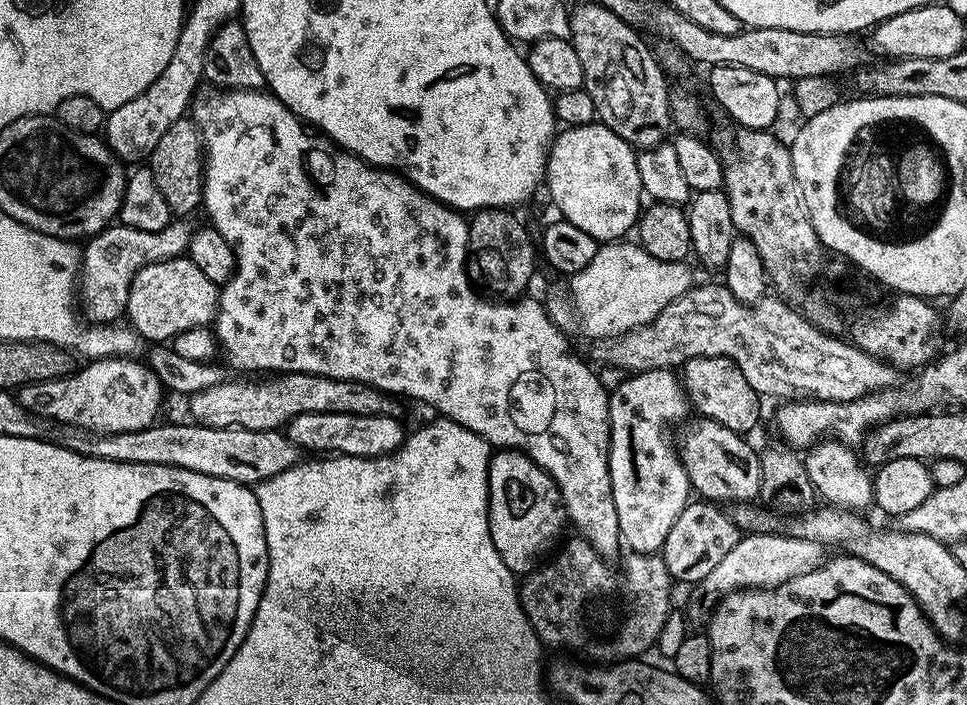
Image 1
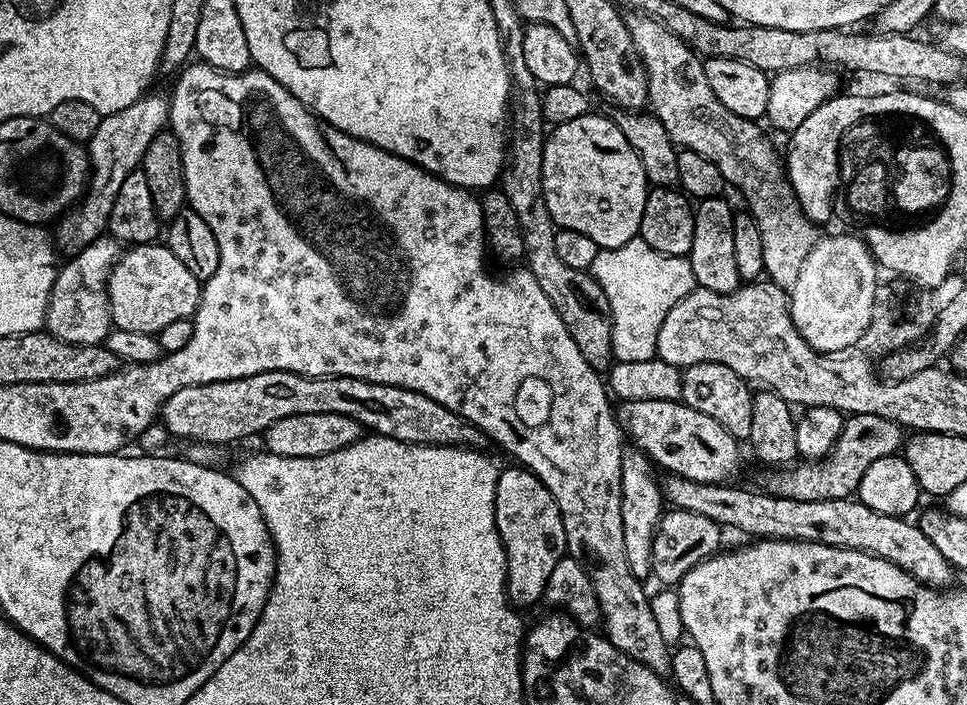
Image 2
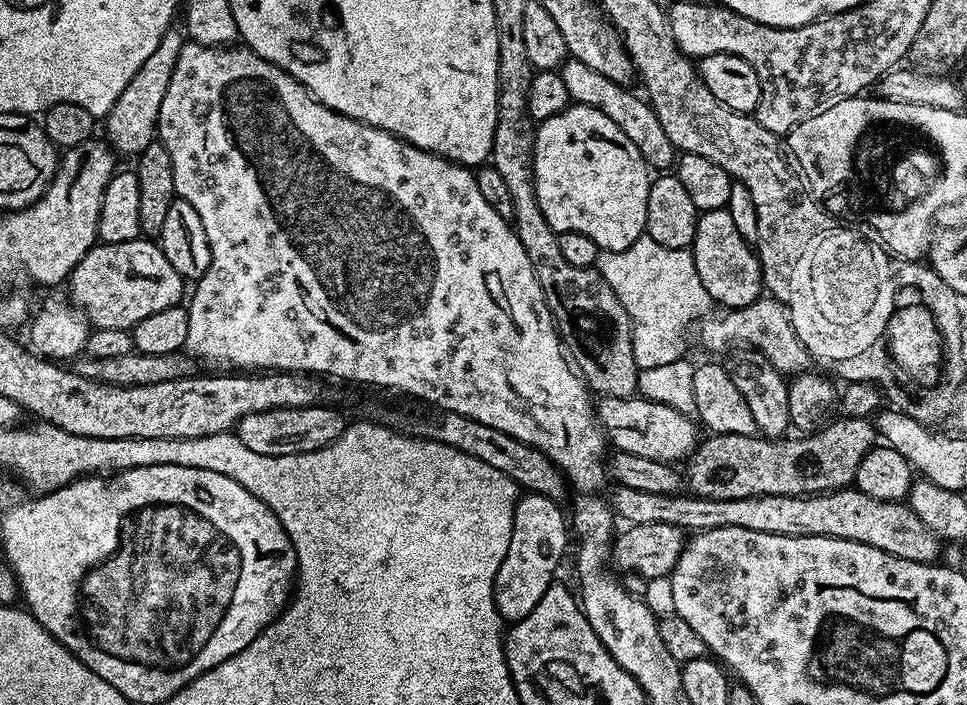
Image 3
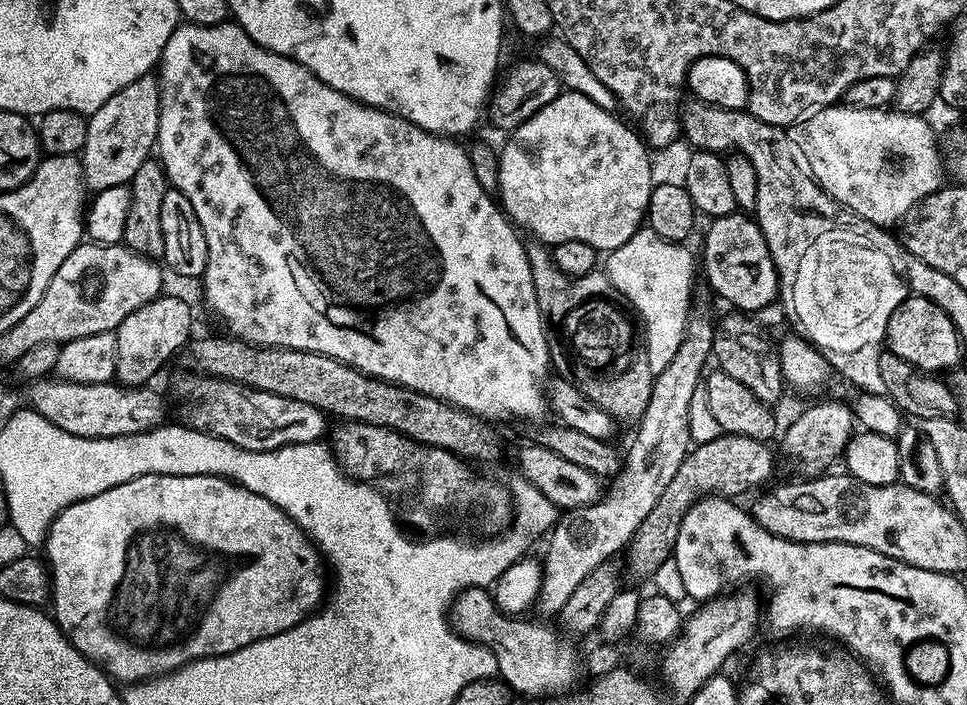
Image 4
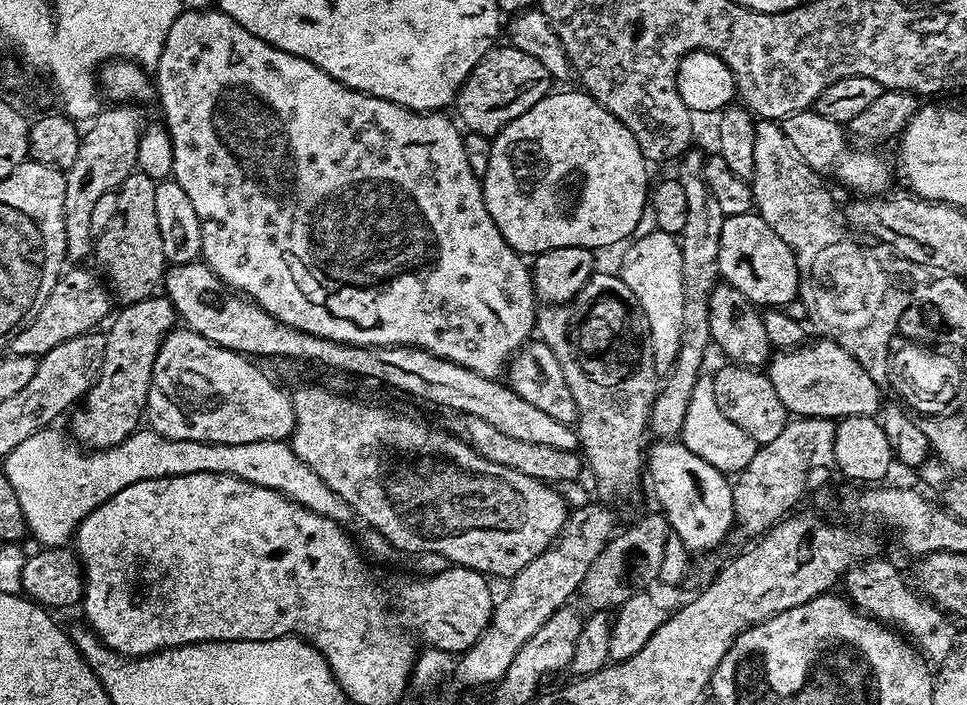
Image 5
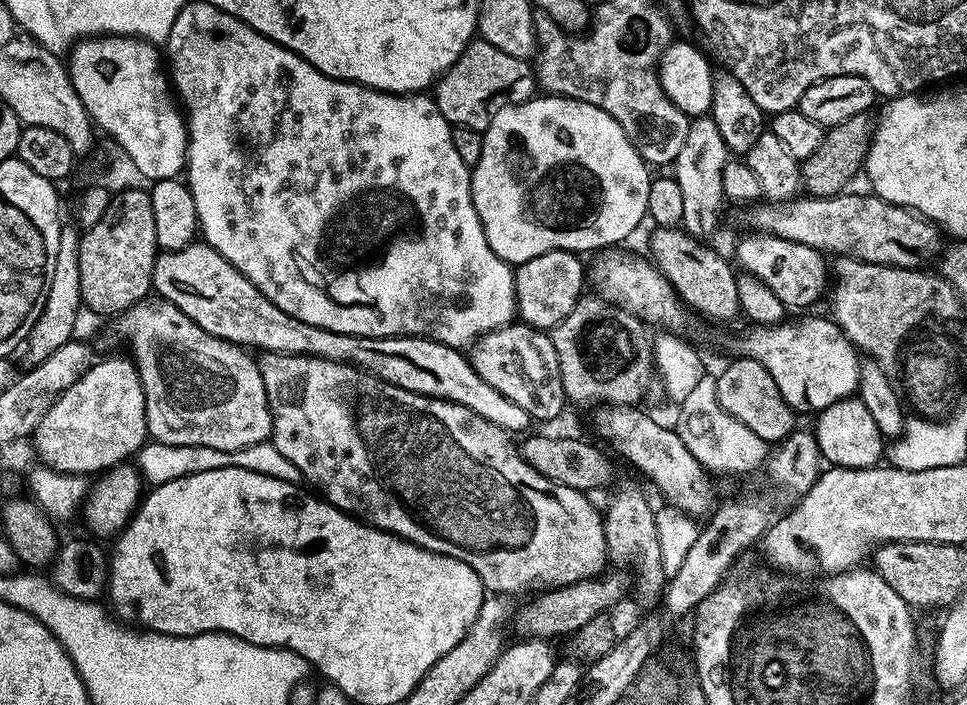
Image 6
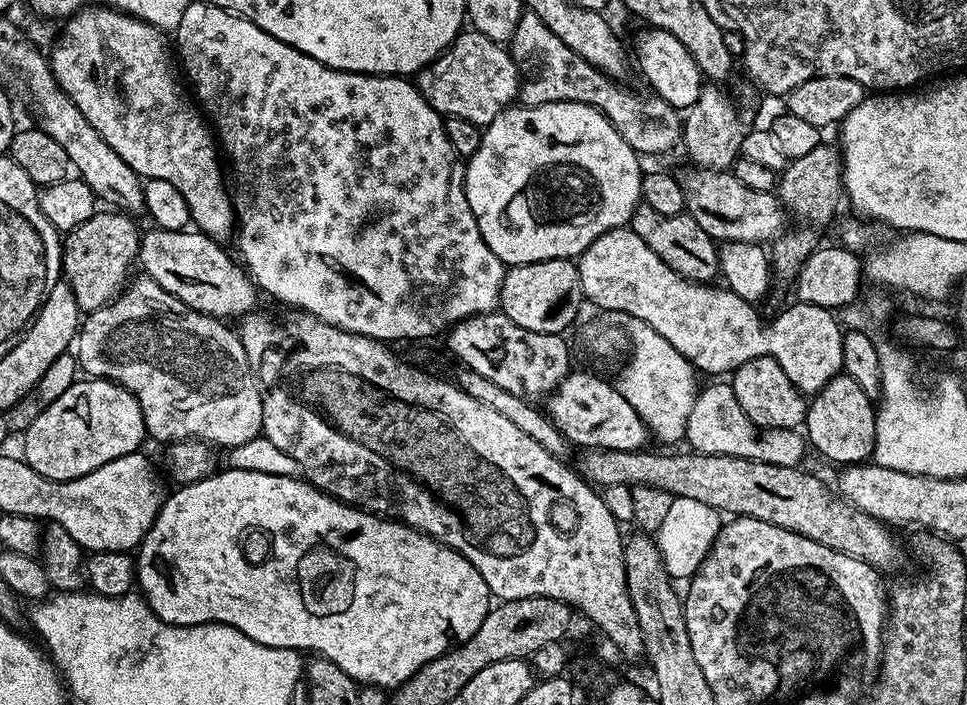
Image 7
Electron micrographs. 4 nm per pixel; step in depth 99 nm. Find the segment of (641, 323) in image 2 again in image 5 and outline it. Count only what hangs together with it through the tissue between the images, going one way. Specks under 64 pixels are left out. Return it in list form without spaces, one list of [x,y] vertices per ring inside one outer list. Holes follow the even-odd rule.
[[[651,231],[645,236],[637,235],[627,245],[628,253],[618,268],[618,275],[626,282],[626,286],[630,286],[630,290],[634,290],[634,298],[638,298],[646,314],[646,339],[652,343],[654,366],[657,373],[666,374],[678,358],[678,346],[682,338],[682,254],[680,241],[673,233]]]

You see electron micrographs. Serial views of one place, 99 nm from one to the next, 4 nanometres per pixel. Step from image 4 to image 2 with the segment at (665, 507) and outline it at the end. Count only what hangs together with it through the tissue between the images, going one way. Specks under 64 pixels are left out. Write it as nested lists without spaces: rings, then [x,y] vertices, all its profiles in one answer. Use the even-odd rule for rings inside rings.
[[[878,414],[849,415],[844,429],[832,451],[821,460],[801,459],[787,466],[776,466],[764,476],[763,491],[778,498],[790,498],[798,502],[822,502],[846,500],[859,489],[866,466],[874,466],[878,458],[897,455],[906,440],[905,429],[890,418],[878,418]]]

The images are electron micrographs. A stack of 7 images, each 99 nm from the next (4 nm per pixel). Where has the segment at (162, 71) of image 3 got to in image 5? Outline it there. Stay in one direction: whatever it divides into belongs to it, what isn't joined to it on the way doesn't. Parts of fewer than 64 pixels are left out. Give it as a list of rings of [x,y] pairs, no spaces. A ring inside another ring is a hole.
[[[116,102],[108,107],[97,112],[87,127],[83,129],[78,146],[78,159],[75,160],[74,166],[70,166],[64,173],[66,178],[66,203],[62,205],[62,226],[66,226],[66,260],[72,266],[83,265],[87,261],[84,259],[87,256],[89,259],[93,255],[94,234],[90,230],[90,218],[94,214],[94,206],[98,203],[98,198],[102,198],[102,194],[116,192],[120,183],[133,172],[138,164],[136,155],[138,154],[142,131],[140,112],[136,109],[139,107],[132,102]]]

